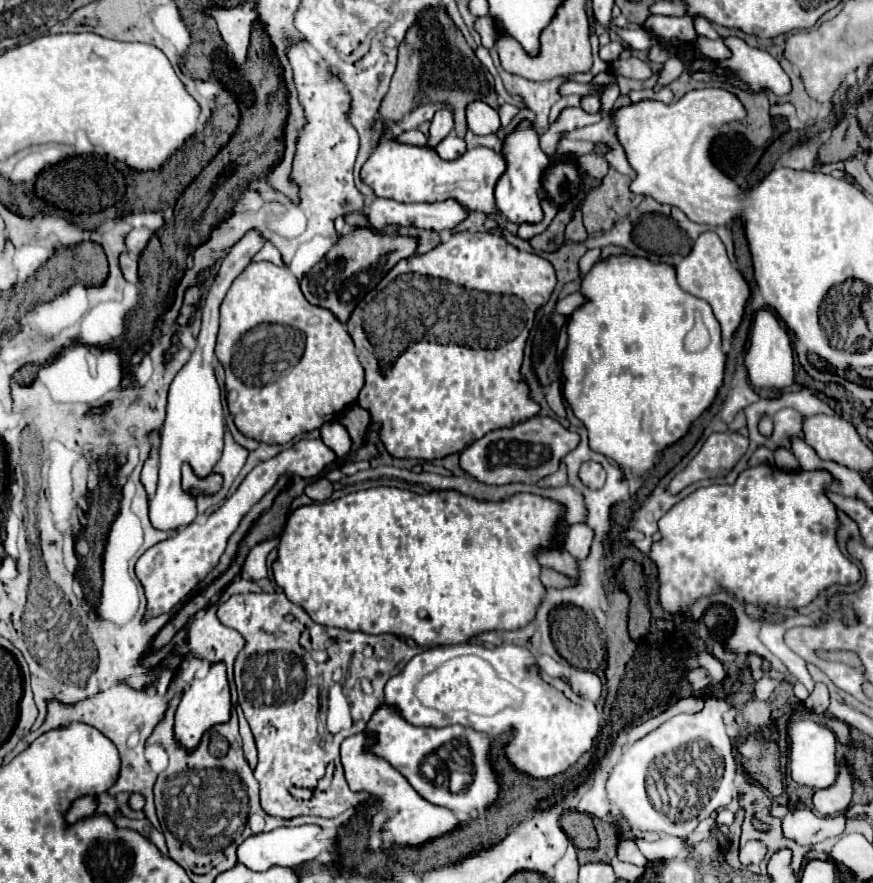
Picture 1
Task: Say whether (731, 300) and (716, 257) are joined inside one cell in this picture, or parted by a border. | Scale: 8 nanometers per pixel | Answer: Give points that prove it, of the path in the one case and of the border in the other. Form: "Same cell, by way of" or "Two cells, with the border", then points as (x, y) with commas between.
Same cell, by way of (722, 279)

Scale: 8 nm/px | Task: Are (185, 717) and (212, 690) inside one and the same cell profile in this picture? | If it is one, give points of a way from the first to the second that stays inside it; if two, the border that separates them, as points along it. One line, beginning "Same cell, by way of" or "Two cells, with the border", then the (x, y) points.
Same cell, by way of (189, 712)

